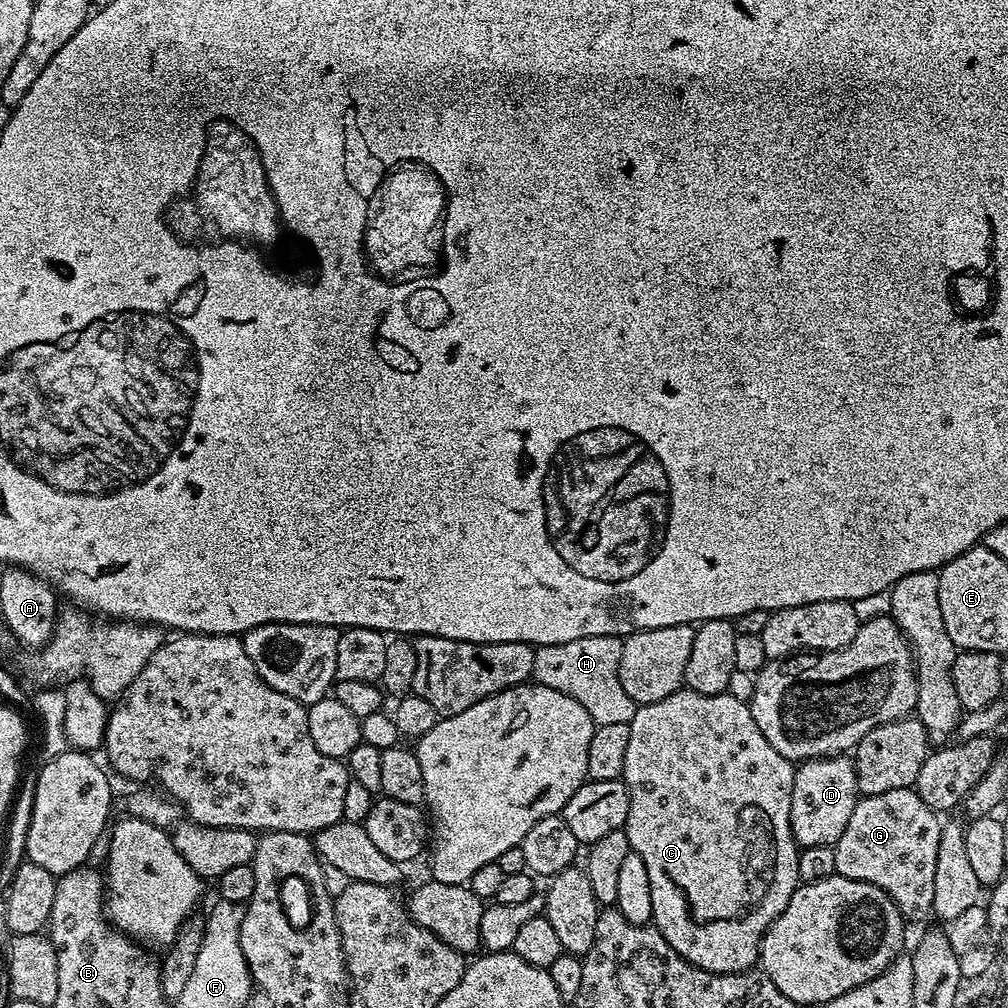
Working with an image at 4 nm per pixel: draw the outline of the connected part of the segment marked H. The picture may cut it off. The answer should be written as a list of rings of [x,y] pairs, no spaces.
[[[591,635],[590,638],[574,639],[573,642],[539,645],[534,656],[533,681],[569,694],[586,707],[598,726],[628,724],[638,706],[622,688],[618,678],[622,644],[623,639],[618,636]]]

